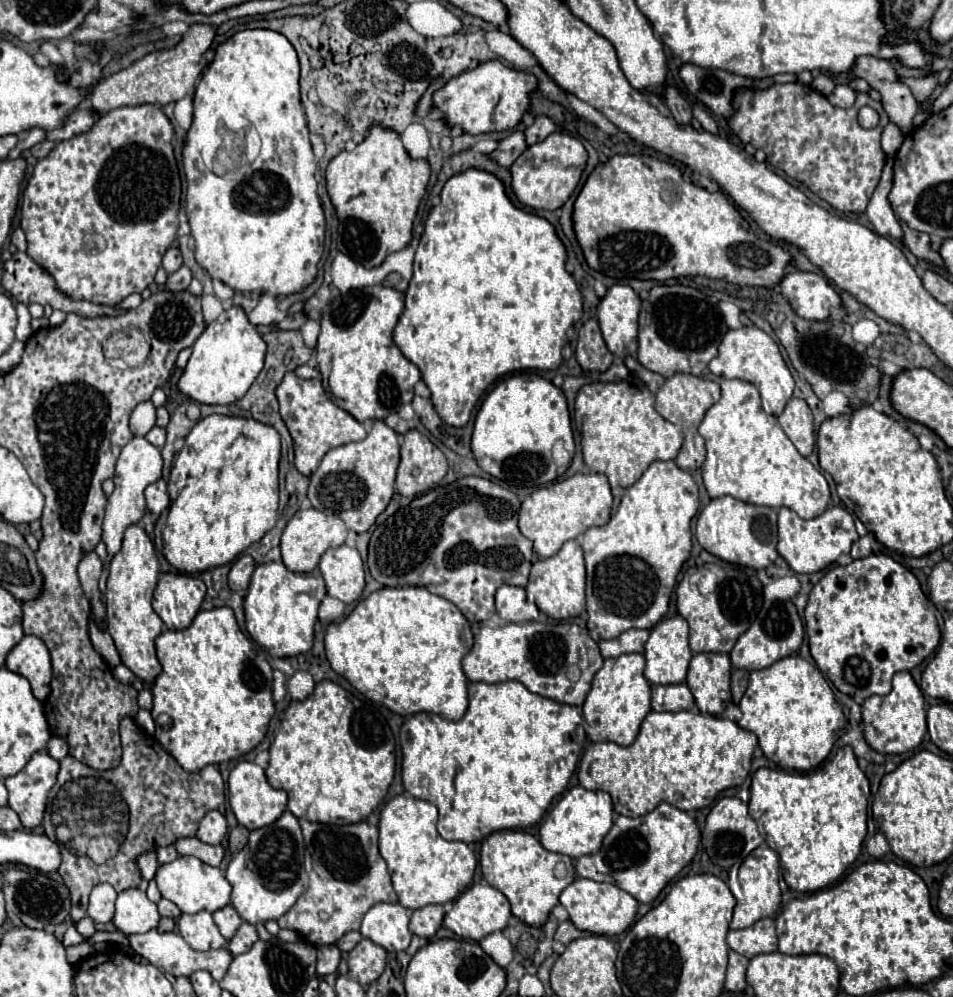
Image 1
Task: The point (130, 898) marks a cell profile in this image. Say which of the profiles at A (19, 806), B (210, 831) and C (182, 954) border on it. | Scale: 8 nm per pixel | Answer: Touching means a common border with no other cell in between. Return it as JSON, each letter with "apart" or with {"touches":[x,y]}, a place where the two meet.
{"A":"apart","B":"apart","C":{"touches":[142,932]}}

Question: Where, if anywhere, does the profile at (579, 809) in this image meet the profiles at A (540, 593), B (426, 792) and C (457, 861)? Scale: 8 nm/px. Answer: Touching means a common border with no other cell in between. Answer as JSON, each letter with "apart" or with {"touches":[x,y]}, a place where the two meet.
{"A":"apart","B":{"touches":[552,805]},"C":"apart"}

